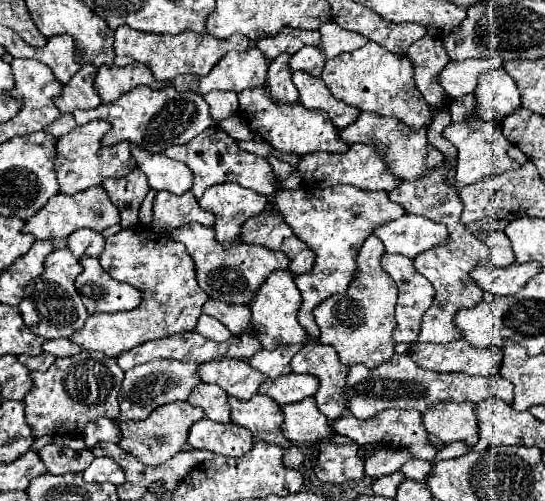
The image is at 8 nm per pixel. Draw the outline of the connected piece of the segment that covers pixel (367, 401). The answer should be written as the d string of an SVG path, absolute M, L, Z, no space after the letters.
M395 355L391 361L367 369L365 365L353 365L347 377L347 407L357 419L369 419L385 409L417 409L427 411L437 403L481 403L489 397L501 397L505 403L513 401L513 383L501 375L483 377L467 373L435 373L425 371L413 363L409 355Z

